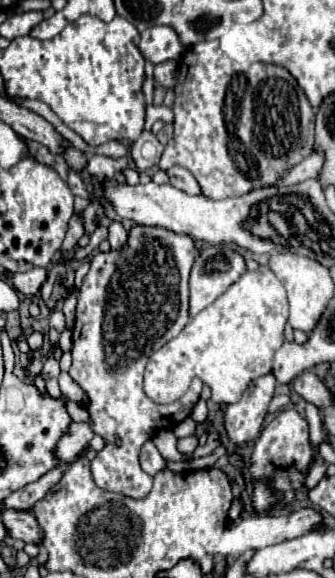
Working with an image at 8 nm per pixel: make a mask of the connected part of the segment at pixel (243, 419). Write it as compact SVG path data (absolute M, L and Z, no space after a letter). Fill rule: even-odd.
M272 373L258 377L256 381L252 381L252 385L246 389L238 403L226 407L224 429L234 445L242 447L258 437L264 417L268 413L270 399L274 395L274 385L276 379Z

